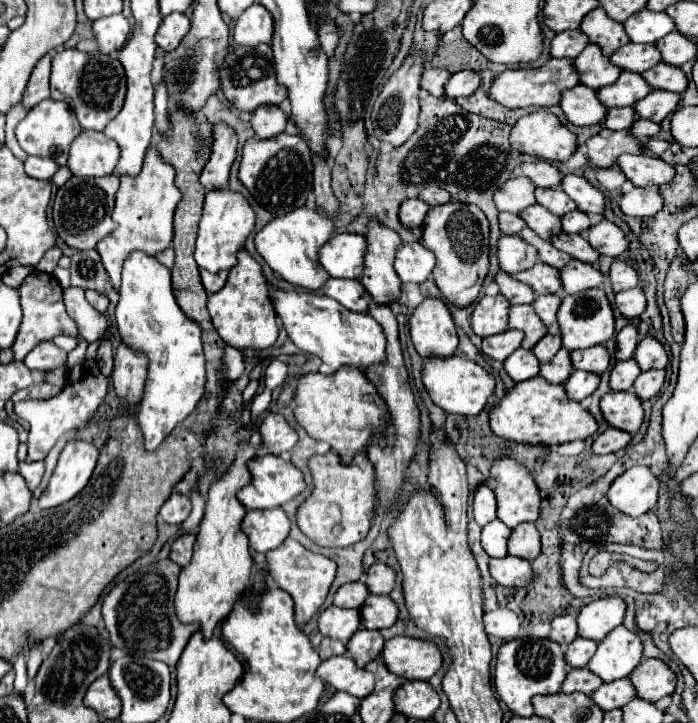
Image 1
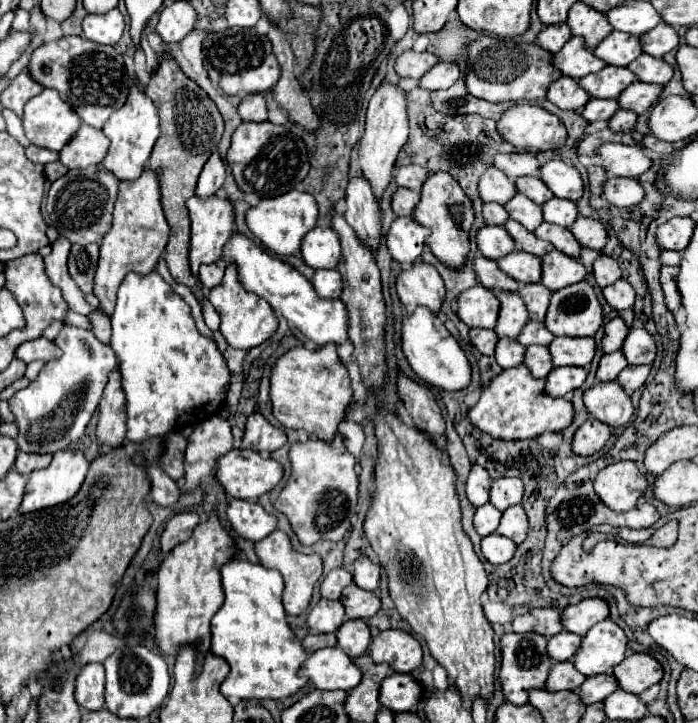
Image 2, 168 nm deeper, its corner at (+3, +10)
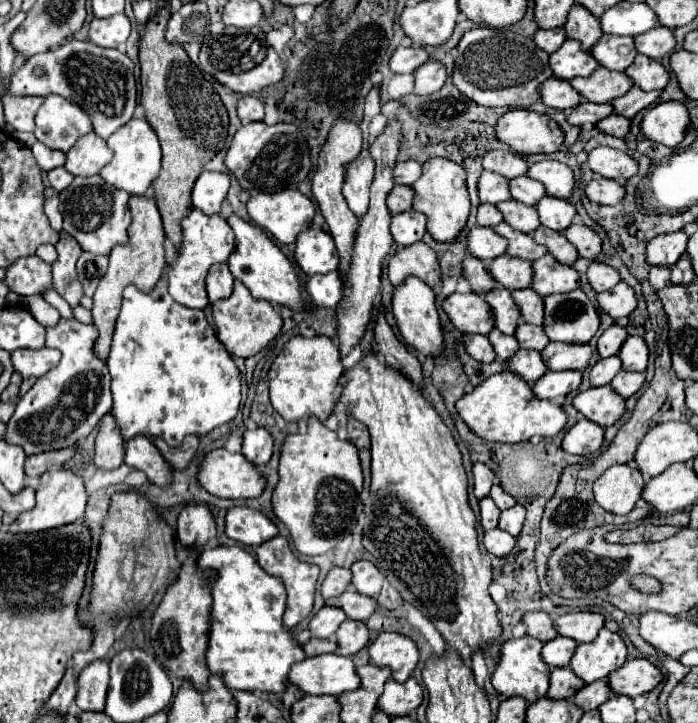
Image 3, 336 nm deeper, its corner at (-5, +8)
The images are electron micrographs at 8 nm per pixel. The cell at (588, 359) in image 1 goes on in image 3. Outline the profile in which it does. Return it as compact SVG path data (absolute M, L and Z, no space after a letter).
M549 343L549 347L545 347L541 353L551 371L583 371L591 361L591 347L587 343Z

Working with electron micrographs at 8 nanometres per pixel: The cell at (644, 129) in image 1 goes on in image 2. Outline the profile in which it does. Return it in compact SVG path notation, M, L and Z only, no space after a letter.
M619 109L611 119L609 119L609 129L613 131L631 131L637 121L637 115L625 109Z

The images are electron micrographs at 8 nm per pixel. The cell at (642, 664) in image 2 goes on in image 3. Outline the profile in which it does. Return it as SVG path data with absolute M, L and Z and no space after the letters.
M647 659L627 661L625 667L613 671L609 675L609 687L613 693L621 693L627 697L637 697L653 691L663 681L663 673Z

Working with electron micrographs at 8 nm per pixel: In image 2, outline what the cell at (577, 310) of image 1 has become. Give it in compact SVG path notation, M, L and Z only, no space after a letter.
M587 281L569 285L551 295L545 327L555 337L593 337L601 325L601 303Z

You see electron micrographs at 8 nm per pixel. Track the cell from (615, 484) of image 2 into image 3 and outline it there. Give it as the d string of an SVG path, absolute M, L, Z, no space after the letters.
M633 465L609 467L593 485L595 501L613 515L629 515L641 499L645 479Z

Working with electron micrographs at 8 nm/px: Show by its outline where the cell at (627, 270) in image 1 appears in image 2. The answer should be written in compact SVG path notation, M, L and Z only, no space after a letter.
M599 255L593 263L593 275L595 275L597 285L603 289L603 287L615 283L617 279L621 279L621 269L613 257Z

